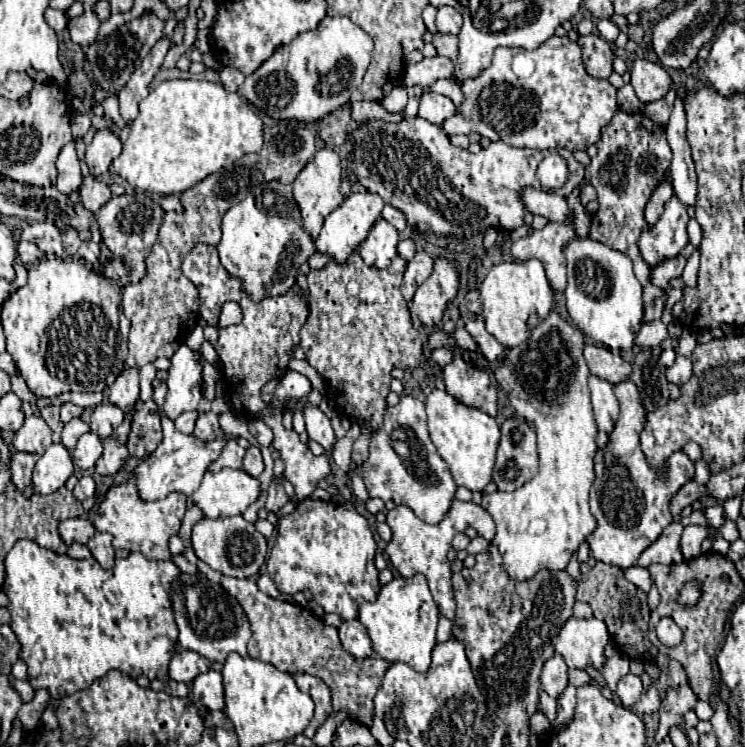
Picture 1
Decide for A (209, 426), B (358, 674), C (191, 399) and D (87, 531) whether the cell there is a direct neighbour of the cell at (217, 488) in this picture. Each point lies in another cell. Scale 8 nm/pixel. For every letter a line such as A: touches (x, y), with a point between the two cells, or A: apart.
A: apart
B: touches (199, 509)
C: apart
D: apart

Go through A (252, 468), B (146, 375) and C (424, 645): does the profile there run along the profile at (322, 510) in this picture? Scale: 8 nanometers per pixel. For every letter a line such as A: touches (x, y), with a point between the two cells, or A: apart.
A: apart
B: apart
C: touches (367, 601)

